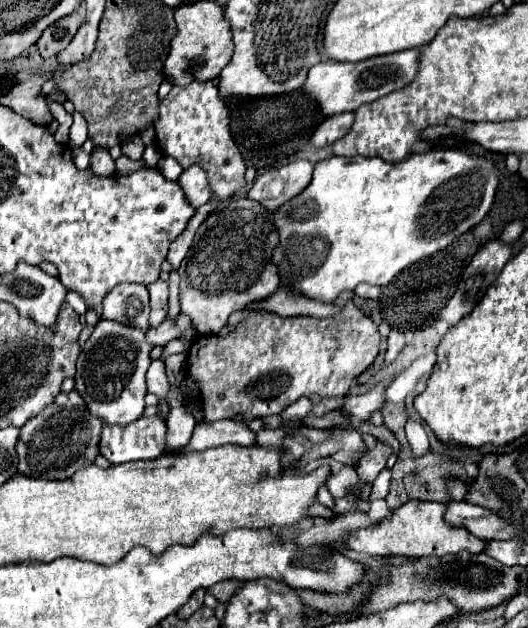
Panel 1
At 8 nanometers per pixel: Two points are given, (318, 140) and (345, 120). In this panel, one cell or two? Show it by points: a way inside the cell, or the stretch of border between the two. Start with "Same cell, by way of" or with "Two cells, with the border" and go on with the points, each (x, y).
Same cell, by way of (322, 135)

